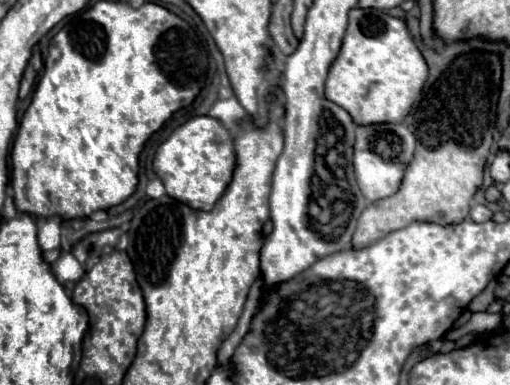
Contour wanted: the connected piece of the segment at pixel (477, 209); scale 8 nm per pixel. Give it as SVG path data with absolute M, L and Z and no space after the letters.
M473 205L473 207L469 209L469 219L477 221L477 223L489 221L491 217L493 217L493 213L491 213L491 209L487 209L485 205Z

